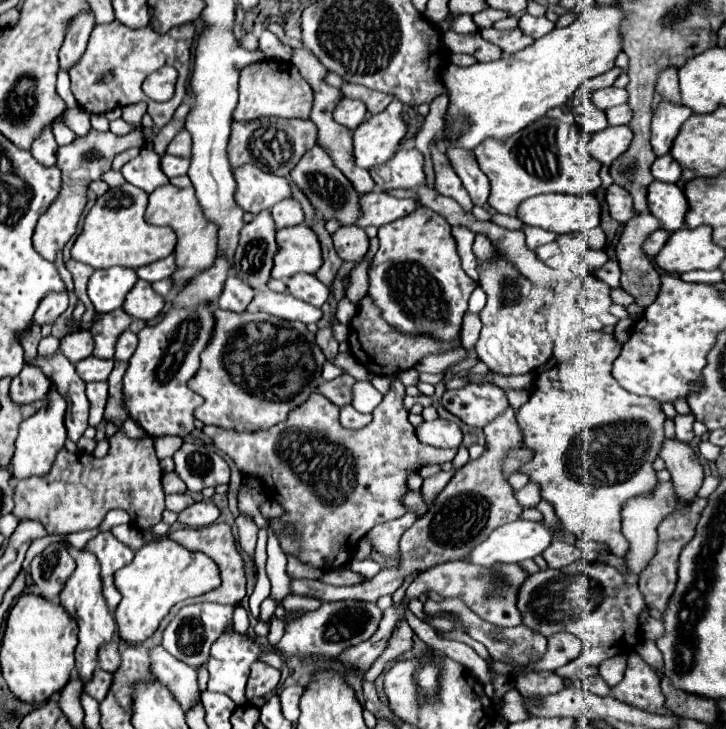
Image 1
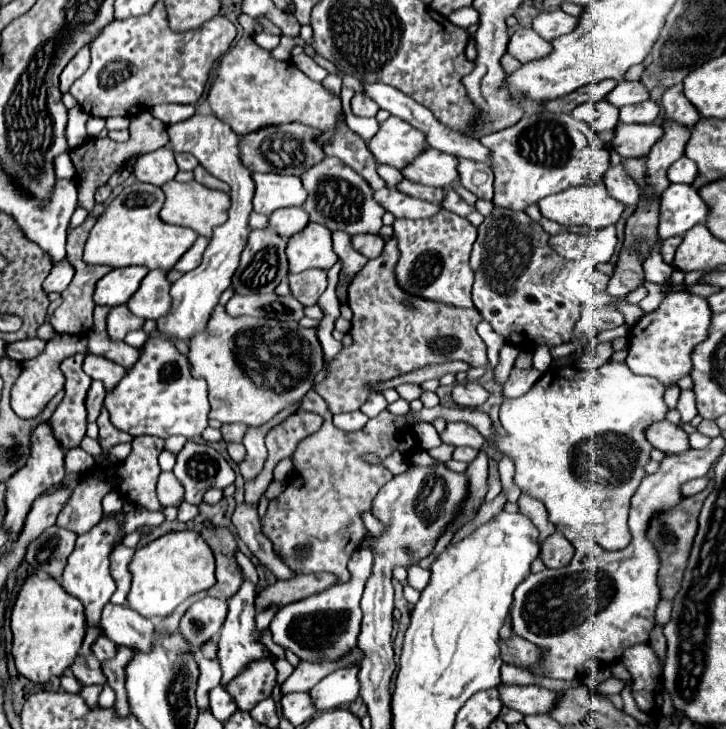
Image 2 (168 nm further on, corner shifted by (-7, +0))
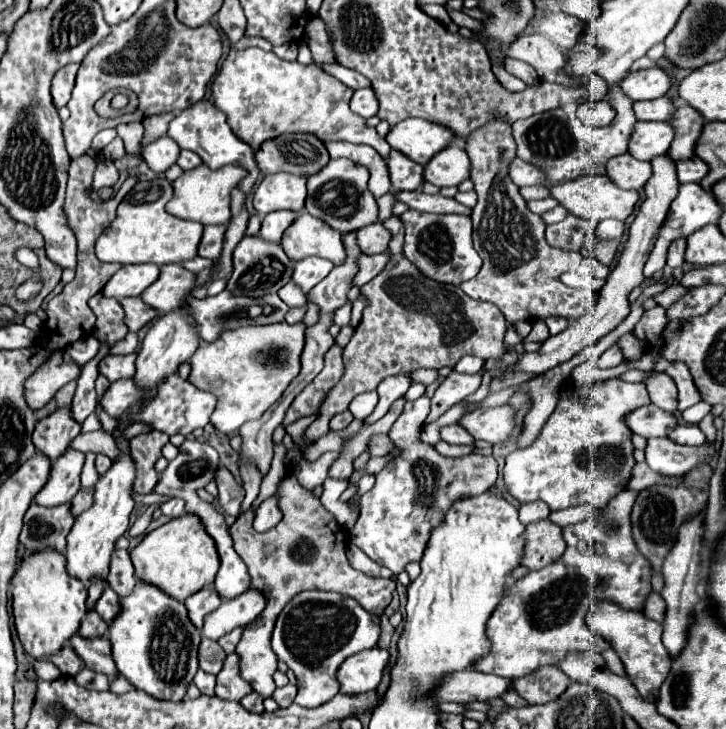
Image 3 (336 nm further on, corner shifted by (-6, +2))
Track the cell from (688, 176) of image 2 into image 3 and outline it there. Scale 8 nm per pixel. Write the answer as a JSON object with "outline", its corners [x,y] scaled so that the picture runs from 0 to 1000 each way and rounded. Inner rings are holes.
{"outline":[[[961,214],[945,219],[945,222],[934,222],[934,247],[937,252],[942,250],[964,250],[972,239],[975,239],[975,225],[967,222]]]}

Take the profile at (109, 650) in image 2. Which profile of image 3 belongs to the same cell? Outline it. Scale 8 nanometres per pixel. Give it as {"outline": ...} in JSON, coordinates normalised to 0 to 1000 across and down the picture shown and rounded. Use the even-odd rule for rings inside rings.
{"outline":[[[124,834],[118,840],[118,848],[110,856],[110,872],[116,875],[129,875],[129,872],[143,872],[149,864],[149,856],[135,845],[135,840],[129,834]]]}

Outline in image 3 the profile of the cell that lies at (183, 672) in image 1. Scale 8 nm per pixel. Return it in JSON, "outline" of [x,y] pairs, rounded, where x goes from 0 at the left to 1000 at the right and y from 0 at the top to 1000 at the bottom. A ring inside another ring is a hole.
{"outline":[[[146,804],[143,812],[140,812],[140,818],[132,823],[129,837],[132,837],[146,853],[152,853],[152,848],[157,848],[157,842],[163,840],[163,815],[160,815],[152,804]]]}

